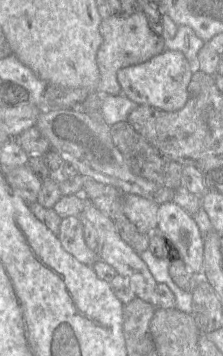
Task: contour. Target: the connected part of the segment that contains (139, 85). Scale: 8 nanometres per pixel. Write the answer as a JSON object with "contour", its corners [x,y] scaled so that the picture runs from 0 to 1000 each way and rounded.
{"contour":[[[740,138],[650,174],[534,194],[525,222],[543,264],[601,289],[780,315],[821,303],[843,281],[843,239],[865,202],[870,185],[816,146]]]}

